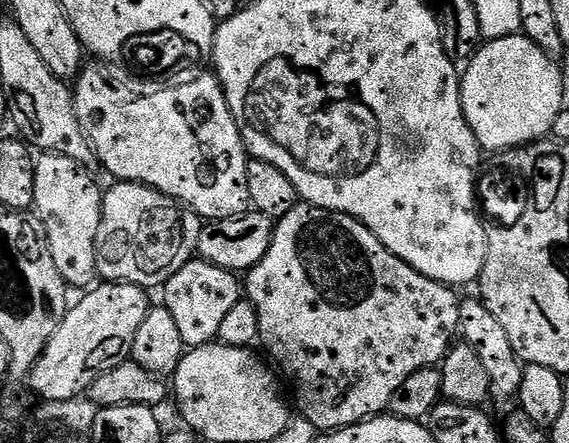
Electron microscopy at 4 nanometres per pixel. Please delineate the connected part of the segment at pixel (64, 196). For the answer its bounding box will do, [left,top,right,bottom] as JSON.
[34,153,104,289]

